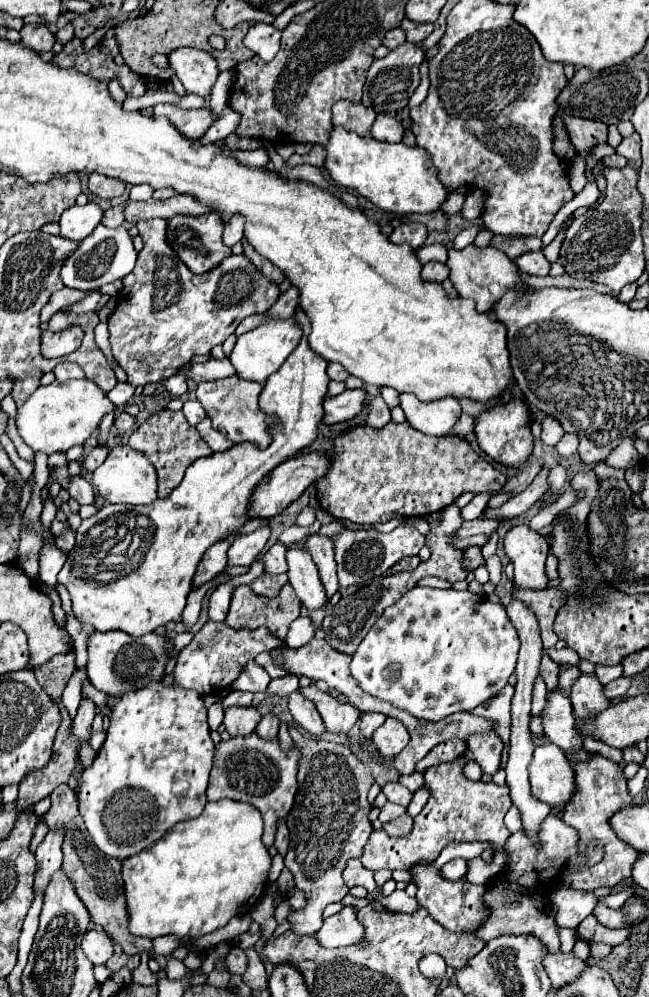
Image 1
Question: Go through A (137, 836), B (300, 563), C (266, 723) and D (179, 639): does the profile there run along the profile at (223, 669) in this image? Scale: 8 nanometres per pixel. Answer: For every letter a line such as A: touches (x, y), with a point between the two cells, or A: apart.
A: touches (189, 689)
B: apart
C: apart
D: touches (187, 644)

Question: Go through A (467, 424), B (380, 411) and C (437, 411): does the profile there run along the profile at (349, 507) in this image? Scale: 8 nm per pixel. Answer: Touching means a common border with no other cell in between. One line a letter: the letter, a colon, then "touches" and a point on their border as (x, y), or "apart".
A: touches (458, 436)
B: touches (377, 428)
C: touches (425, 433)

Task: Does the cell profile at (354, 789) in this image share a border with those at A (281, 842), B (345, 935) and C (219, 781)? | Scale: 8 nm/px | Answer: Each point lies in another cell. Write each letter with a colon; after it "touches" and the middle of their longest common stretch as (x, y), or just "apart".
A: touches (288, 836)
B: touches (320, 927)
C: touches (296, 781)

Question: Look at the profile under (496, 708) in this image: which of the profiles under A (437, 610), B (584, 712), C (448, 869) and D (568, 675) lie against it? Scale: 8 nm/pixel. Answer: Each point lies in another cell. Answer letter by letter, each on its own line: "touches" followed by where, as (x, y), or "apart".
A: touches (490, 698)
B: apart
C: apart
D: apart

